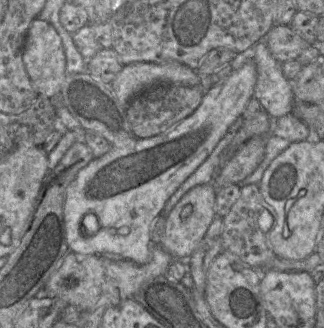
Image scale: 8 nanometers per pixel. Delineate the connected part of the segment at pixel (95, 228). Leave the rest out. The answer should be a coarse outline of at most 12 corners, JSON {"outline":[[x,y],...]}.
{"outline":[[251,59],[195,111],[81,168],[69,251],[151,257],[150,227],[254,95]]}

